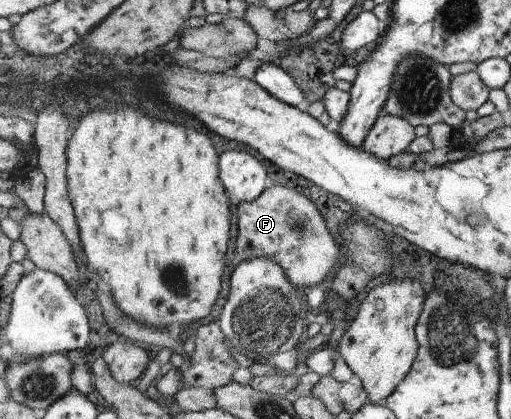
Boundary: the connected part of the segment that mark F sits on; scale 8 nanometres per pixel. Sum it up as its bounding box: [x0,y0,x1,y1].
[236,186,340,290]

